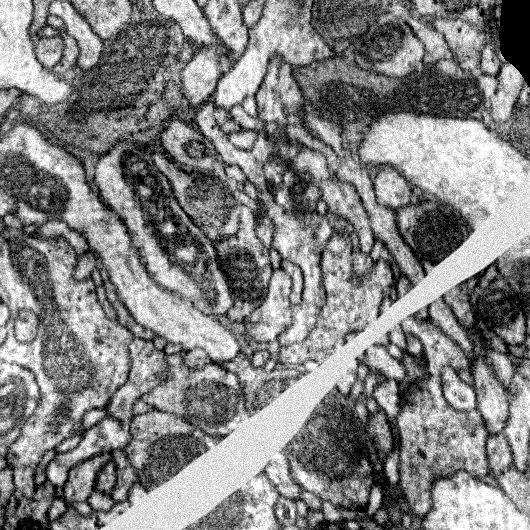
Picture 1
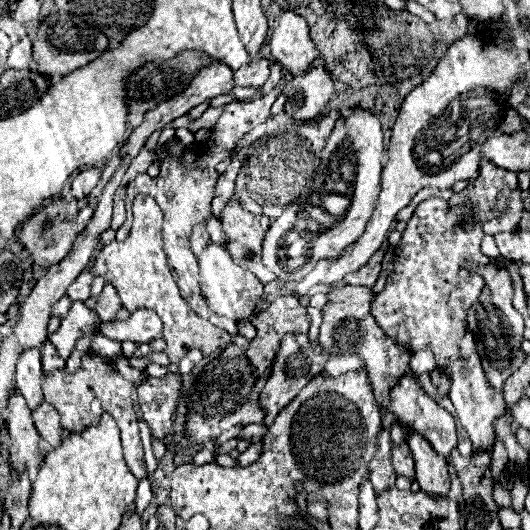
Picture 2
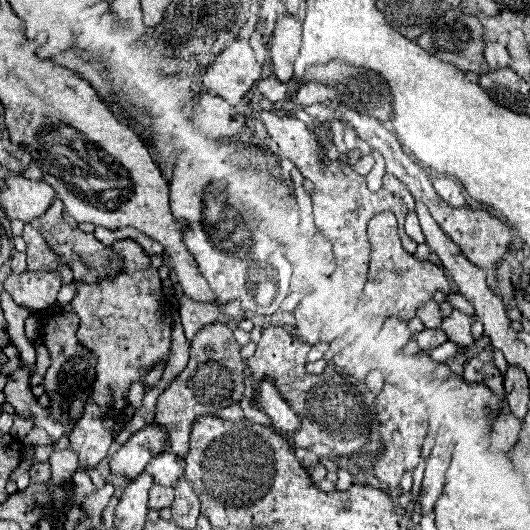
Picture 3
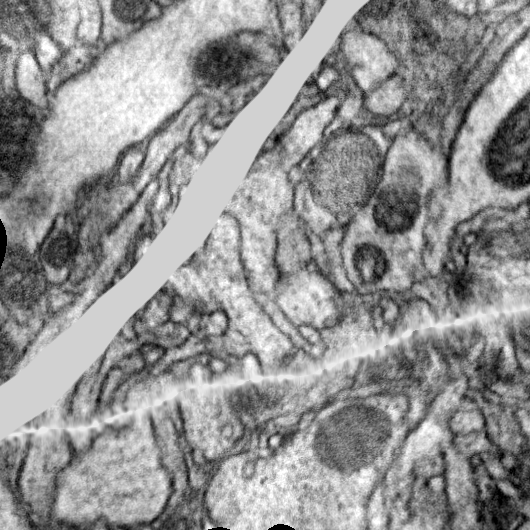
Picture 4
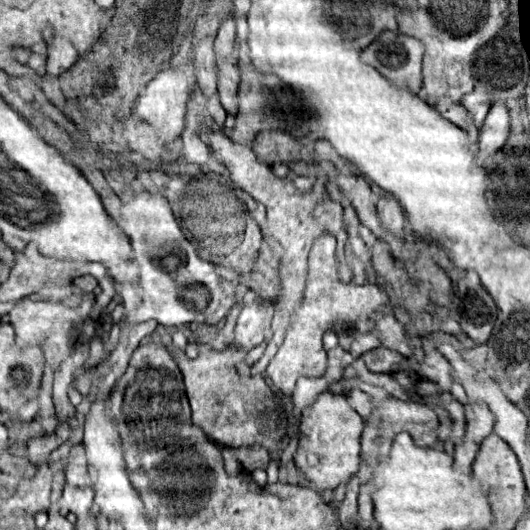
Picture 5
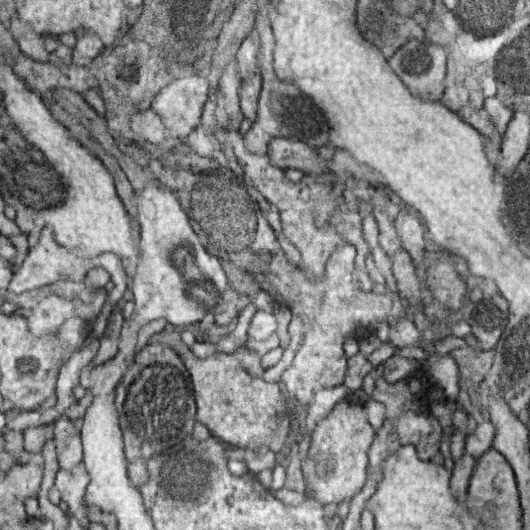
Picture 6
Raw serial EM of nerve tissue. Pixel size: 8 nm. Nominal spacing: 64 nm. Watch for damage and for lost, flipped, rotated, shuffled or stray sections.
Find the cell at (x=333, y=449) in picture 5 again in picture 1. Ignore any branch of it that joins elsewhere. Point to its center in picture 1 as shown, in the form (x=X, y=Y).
(x=379, y=424)

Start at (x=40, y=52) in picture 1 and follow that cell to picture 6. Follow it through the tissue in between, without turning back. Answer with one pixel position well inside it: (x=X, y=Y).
(x=64, y=55)

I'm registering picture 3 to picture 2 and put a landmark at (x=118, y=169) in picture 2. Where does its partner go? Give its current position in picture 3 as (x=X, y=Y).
(x=410, y=180)

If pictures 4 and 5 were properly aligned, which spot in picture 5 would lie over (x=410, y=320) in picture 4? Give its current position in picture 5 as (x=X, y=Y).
(x=159, y=353)

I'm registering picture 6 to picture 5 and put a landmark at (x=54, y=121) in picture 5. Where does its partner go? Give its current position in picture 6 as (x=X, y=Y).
(x=76, y=107)

